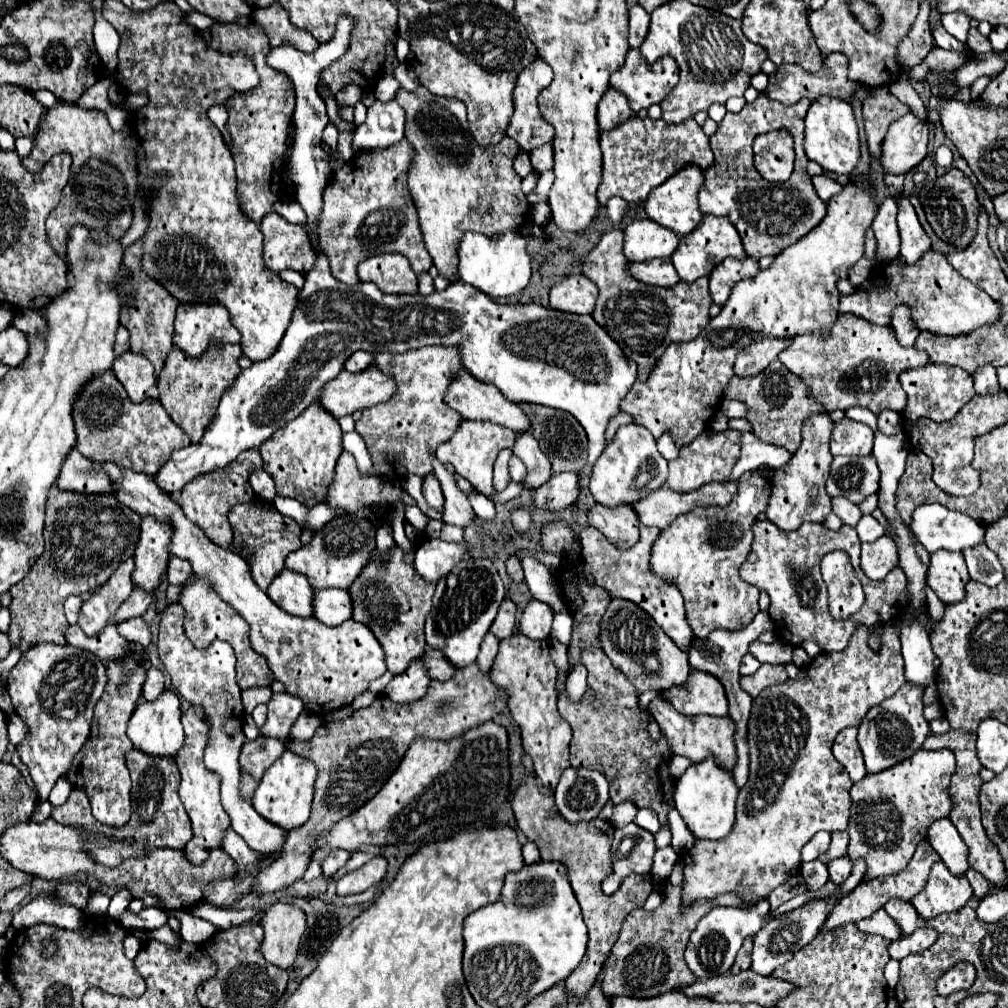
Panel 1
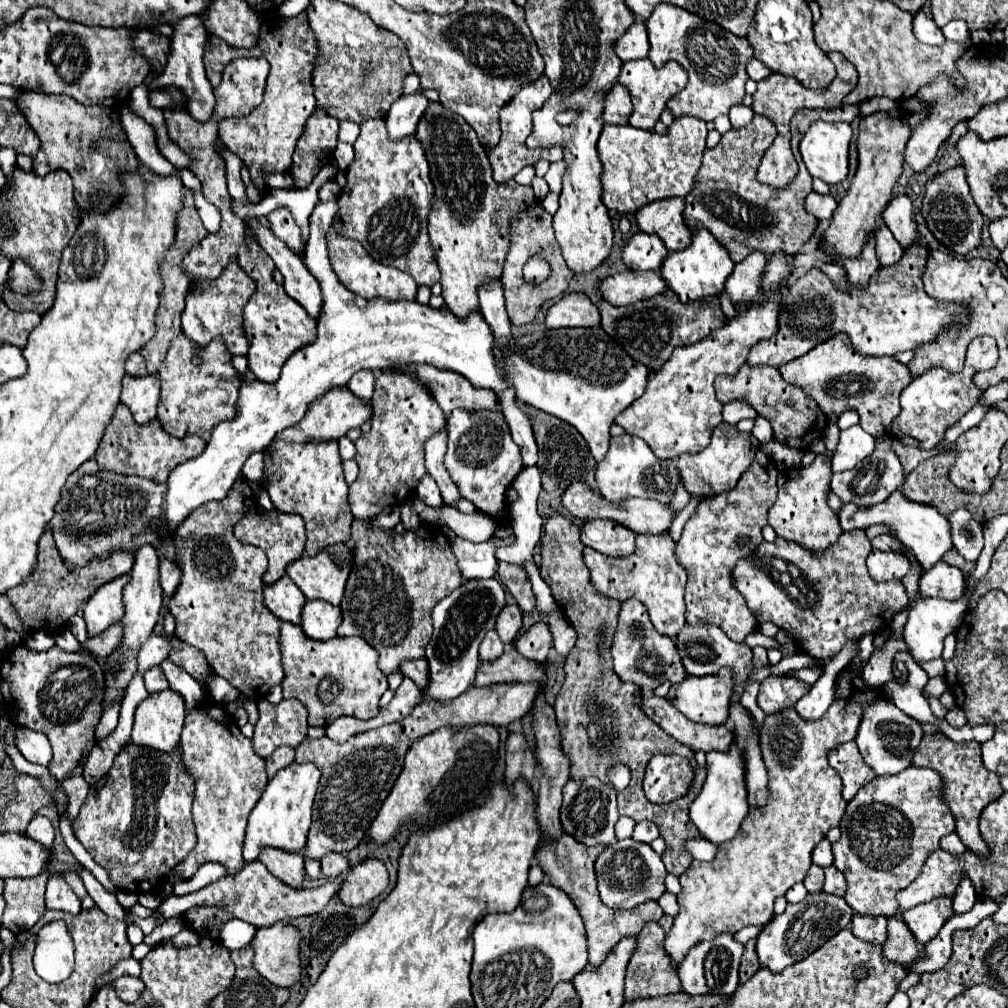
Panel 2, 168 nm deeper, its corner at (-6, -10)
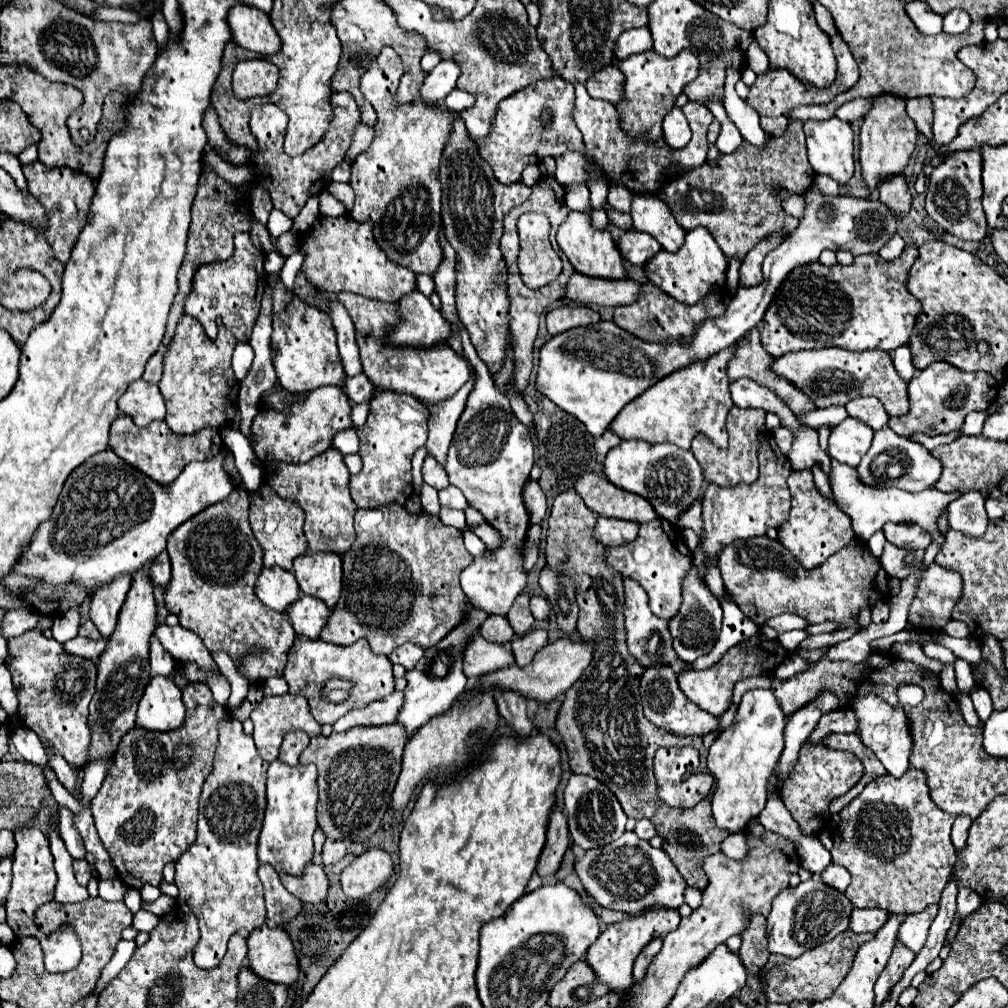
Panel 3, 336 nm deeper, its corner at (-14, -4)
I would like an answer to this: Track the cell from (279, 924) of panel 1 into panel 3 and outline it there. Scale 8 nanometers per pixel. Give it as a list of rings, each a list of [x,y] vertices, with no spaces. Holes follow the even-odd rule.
[[[266,924],[250,932],[248,968],[262,980],[290,986],[298,978],[298,960],[290,936]]]

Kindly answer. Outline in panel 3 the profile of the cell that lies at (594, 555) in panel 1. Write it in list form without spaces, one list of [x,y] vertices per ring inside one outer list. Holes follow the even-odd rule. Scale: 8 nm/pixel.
[[[662,518],[642,522],[638,538],[630,544],[608,548],[608,564],[622,576],[634,578],[646,590],[652,612],[664,620],[674,616],[682,604],[682,578],[690,570],[690,560],[692,552],[686,548],[682,532]]]

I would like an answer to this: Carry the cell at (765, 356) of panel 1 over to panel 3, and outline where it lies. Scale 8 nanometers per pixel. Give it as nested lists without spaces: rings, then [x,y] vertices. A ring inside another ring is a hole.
[[[910,244],[904,248],[898,260],[886,262],[878,254],[856,256],[850,266],[824,266],[820,262],[804,264],[794,268],[790,276],[776,290],[764,318],[762,318],[762,346],[764,350],[778,358],[792,350],[812,350],[812,348],[846,348],[846,350],[884,350],[892,352],[908,344],[914,330],[914,316],[920,314],[920,302],[908,294],[904,282],[908,280],[908,268],[918,258],[918,246]]]

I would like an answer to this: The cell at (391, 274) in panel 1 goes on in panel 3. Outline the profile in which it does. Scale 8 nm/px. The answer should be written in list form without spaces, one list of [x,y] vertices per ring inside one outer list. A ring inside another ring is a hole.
[[[342,214],[338,218],[318,216],[316,222],[298,236],[298,244],[306,252],[300,270],[318,290],[346,290],[382,302],[398,302],[404,294],[416,288],[416,274],[388,260],[388,256],[378,248],[372,224],[356,222],[348,214]]]

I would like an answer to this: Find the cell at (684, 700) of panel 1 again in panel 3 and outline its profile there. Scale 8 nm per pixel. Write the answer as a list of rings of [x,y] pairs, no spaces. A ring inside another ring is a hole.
[[[758,634],[758,636],[752,636],[752,638],[742,640],[740,644],[732,646],[722,656],[722,660],[708,670],[682,670],[678,674],[678,684],[680,684],[680,690],[688,696],[688,700],[692,700],[702,710],[706,710],[718,718],[728,710],[730,698],[732,698],[732,688],[738,680],[750,678],[750,676],[760,676],[764,672],[774,672],[776,666],[786,656],[788,656],[788,650],[782,648],[782,644],[778,640],[768,640],[764,634]]]

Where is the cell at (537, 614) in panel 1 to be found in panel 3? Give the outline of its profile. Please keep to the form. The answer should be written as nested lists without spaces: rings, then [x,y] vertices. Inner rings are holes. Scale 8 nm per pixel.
[[[532,630],[528,634],[524,634],[522,638],[516,638],[510,644],[510,650],[514,654],[514,660],[518,666],[526,666],[532,662],[534,652],[542,650],[548,642],[548,632],[546,630]]]

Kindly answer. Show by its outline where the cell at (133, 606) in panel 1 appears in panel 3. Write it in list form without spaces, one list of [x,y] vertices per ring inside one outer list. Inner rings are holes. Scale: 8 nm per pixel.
[[[76,636],[74,640],[68,640],[62,646],[72,656],[80,656],[80,658],[86,658],[86,660],[98,660],[102,650],[106,648],[106,638],[94,642],[94,640],[86,640],[82,636]]]

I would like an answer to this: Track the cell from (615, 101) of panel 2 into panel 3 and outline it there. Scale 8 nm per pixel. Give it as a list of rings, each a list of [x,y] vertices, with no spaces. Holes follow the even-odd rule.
[[[608,64],[606,68],[600,68],[598,72],[594,72],[594,76],[590,76],[586,90],[592,98],[618,104],[624,94],[624,76],[614,64]]]

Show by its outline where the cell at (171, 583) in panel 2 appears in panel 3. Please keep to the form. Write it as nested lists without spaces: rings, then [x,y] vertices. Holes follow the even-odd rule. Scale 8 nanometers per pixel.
[[[162,552],[156,560],[152,560],[152,564],[148,566],[148,576],[154,584],[166,588],[166,584],[170,582],[170,558],[166,552]]]

